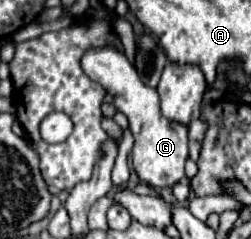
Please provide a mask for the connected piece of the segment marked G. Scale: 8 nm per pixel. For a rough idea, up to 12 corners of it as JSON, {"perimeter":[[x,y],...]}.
{"perimeter":[[114,49],[82,57],[134,135],[132,167],[154,189],[176,185],[188,127]]}

